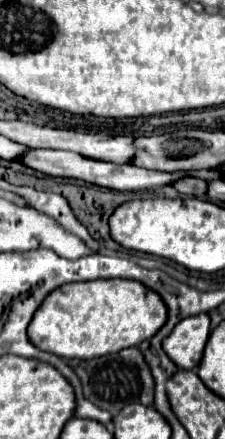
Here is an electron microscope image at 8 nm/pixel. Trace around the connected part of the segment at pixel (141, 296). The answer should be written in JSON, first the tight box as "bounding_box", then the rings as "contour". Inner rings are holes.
{"bounding_box":[28,279,168,359],"contour":[[[100,279],[68,283],[54,289],[36,311],[28,337],[48,353],[64,359],[94,359],[136,347],[150,339],[168,321],[164,299],[134,279]]]}

